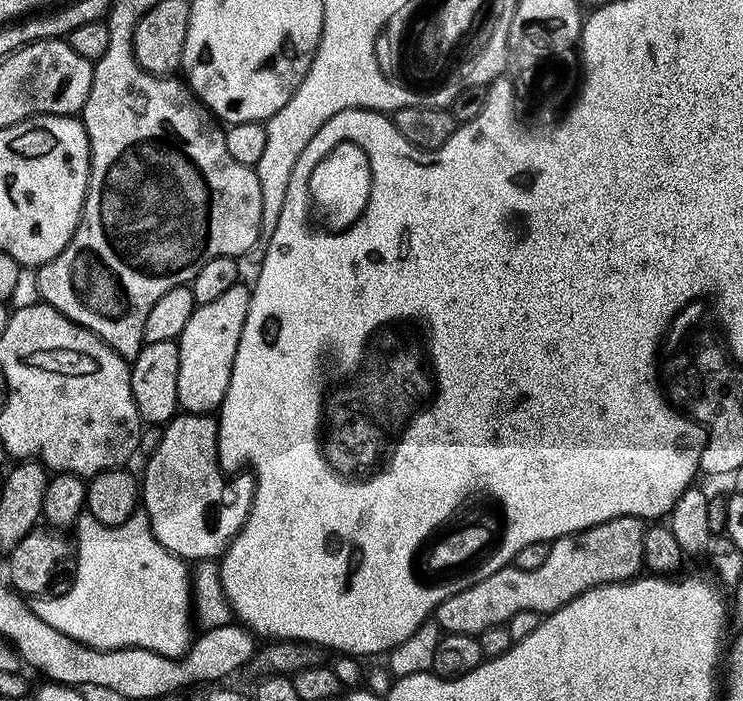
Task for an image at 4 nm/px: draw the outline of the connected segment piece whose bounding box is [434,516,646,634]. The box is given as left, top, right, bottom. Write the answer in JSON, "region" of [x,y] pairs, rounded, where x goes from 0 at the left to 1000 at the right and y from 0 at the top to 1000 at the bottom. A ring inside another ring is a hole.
{"region":[[[833,736],[809,748],[786,753],[781,759],[770,759],[764,765],[752,765],[742,772],[740,796],[724,807],[724,813],[697,813],[693,807],[672,810],[659,825],[649,825],[638,836],[600,853],[591,862],[584,874],[584,883],[599,903],[645,904],[666,890],[682,892],[684,883],[697,870],[719,870],[728,876],[748,873],[762,864],[775,850],[810,833],[838,833],[841,827],[863,820],[867,810],[867,755],[868,743],[859,736]]]}

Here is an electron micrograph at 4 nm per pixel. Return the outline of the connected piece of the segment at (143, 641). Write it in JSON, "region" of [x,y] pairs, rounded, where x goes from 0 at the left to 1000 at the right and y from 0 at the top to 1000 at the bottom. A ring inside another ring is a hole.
{"region":[[[114,728],[101,745],[100,810],[102,823],[97,839],[82,850],[66,847],[42,857],[42,867],[59,887],[81,899],[118,924],[195,924],[215,934],[246,937],[261,917],[261,863],[258,860],[258,830],[256,810],[231,787],[225,787],[207,767],[199,748],[199,733],[184,728],[163,748],[139,748],[122,730]]]}

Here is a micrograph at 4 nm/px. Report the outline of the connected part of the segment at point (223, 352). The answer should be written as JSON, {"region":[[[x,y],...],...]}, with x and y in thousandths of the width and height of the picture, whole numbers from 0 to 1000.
{"region":[[[319,402],[291,429],[265,434],[261,448],[256,448],[256,459],[250,459],[240,486],[240,578],[249,589],[289,589],[304,568],[338,424],[335,407]]]}

